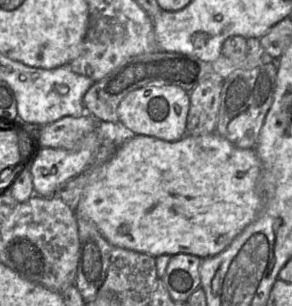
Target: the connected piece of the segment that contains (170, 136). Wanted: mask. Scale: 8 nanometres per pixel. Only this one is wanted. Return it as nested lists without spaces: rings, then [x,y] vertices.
[[[147,85],[127,94],[120,102],[118,120],[135,135],[176,142],[186,134],[189,93],[175,85]]]

